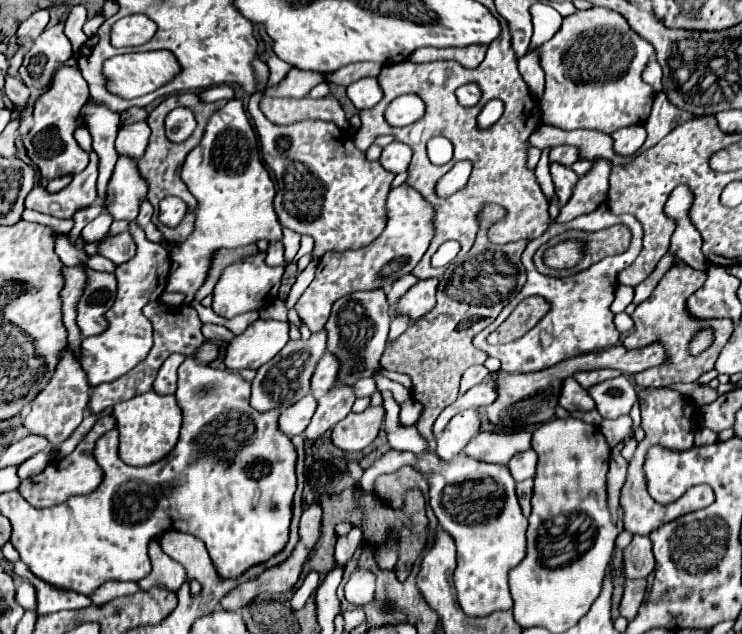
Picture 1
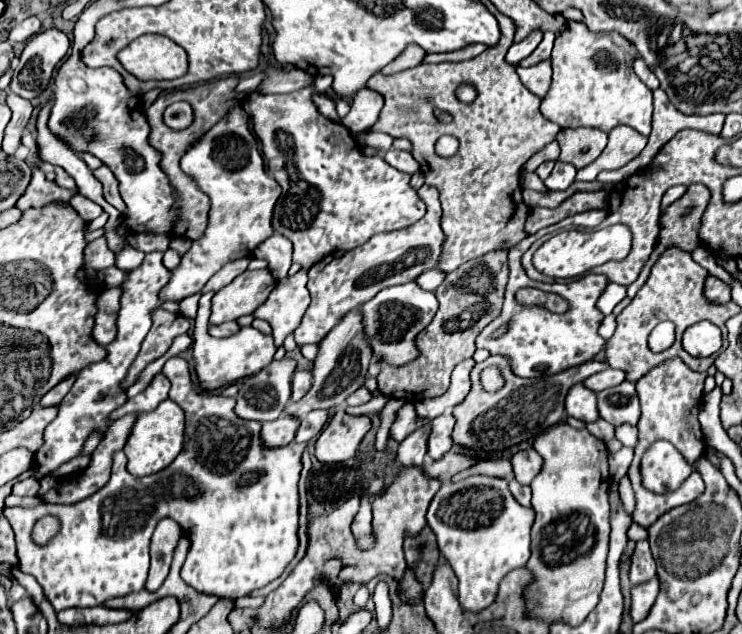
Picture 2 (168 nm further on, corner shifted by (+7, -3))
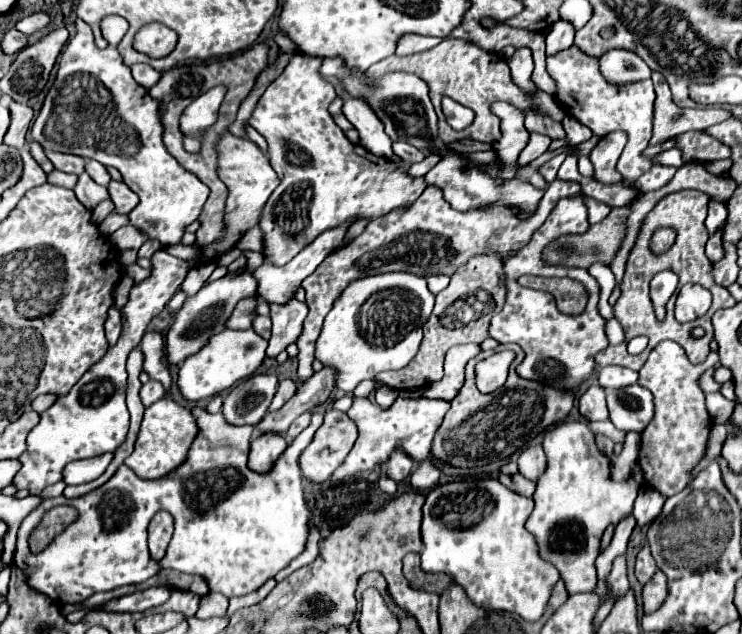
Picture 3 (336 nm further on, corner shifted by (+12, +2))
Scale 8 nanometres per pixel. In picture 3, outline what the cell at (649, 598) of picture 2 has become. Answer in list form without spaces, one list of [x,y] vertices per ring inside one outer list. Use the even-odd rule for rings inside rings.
[[[656,571],[656,575],[652,577],[650,583],[644,585],[644,613],[654,613],[664,599],[668,597],[668,579],[662,571]]]

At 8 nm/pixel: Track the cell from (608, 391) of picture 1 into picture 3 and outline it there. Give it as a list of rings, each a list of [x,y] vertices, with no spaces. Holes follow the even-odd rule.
[[[642,385],[608,391],[610,419],[618,429],[644,431],[654,417],[654,397]]]

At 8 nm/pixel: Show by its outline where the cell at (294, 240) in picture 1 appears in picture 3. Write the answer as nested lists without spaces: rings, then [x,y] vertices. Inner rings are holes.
[[[260,229],[246,231],[246,233],[242,235],[242,239],[236,243],[236,247],[238,247],[240,251],[250,249],[250,251],[258,251],[258,253],[262,253],[262,233],[260,233]]]

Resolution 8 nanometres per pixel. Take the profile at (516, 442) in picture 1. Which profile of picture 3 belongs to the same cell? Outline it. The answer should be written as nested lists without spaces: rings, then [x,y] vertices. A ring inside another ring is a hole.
[[[422,461],[418,469],[412,473],[410,483],[414,489],[432,489],[438,483],[438,477],[440,477],[440,471],[430,461]]]

